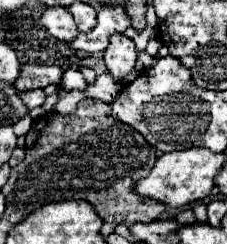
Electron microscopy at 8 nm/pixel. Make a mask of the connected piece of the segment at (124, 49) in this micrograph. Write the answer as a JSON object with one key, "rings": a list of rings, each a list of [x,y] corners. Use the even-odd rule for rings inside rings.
{"rings":[[[113,35],[111,43],[105,51],[105,65],[111,73],[111,77],[117,83],[125,83],[125,77],[133,71],[135,61],[137,61],[135,43],[125,35]]]}

